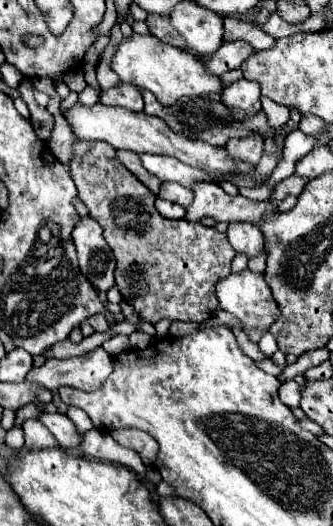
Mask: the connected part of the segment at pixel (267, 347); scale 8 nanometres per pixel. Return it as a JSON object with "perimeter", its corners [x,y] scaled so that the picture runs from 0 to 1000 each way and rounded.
{"perimeter":[[[799,624],[799,627],[787,631],[787,639],[781,639],[781,646],[775,646],[775,662],[781,662],[799,677],[817,677],[817,673],[835,665],[835,658],[829,658],[829,643],[817,639],[811,624]]]}

